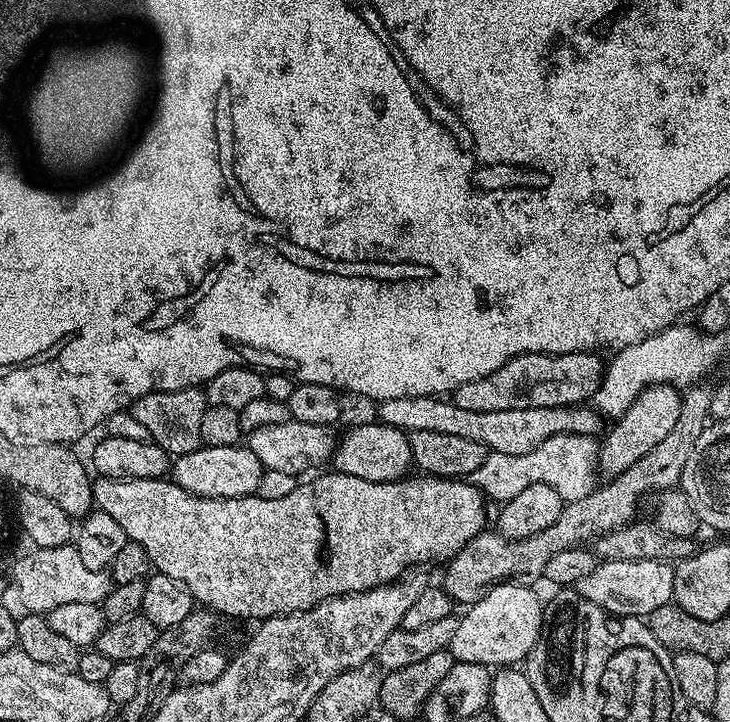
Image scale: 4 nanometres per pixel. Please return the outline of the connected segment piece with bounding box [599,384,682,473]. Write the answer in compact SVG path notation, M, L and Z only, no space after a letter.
M655 384L646 390L642 390L642 394L638 394L638 398L634 398L634 402L630 406L630 410L626 410L626 414L622 414L615 421L616 424L608 432L608 440L612 444L608 444L599 449L600 468L612 468L613 473L625 472L634 462L638 462L638 458L650 454L650 450L654 450L654 446L658 446L658 442L662 442L662 438L666 438L666 434L670 434L670 429L678 422L678 413L682 410L682 392L674 384Z

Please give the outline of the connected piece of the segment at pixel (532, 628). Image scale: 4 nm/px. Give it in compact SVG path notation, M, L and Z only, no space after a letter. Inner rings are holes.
M499 584L467 609L454 630L451 653L456 662L474 662L489 666L516 666L527 661L534 650L544 621L544 604L535 587L523 584Z

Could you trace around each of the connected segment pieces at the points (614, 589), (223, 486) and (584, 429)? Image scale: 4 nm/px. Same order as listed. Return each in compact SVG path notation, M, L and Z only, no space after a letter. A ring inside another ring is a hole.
M604 560L578 586L579 592L594 606L614 616L647 618L658 606L672 603L674 567L666 561Z
M237 443L232 446L202 446L190 454L175 457L170 464L170 479L182 486L182 490L202 498L242 498L259 493L265 471L257 456Z
M419 396L418 398L390 398L379 401L379 423L389 424L404 432L414 430L438 430L438 434L455 434L461 438L471 438L474 442L482 442L489 452L498 454L530 454L530 450L538 450L546 438L554 438L558 434L582 434L595 437L600 428L602 417L595 407L573 406L571 408L527 408L526 410L462 410L462 406L453 404L451 399L439 396Z

